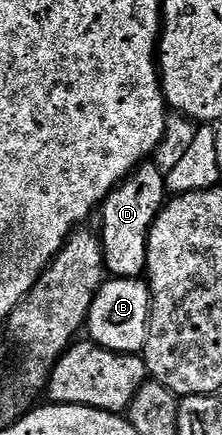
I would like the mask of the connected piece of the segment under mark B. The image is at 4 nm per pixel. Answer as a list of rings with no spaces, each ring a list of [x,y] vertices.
[[[115,278],[103,281],[86,312],[84,325],[89,341],[117,354],[141,355],[150,319],[150,288],[142,278]]]

